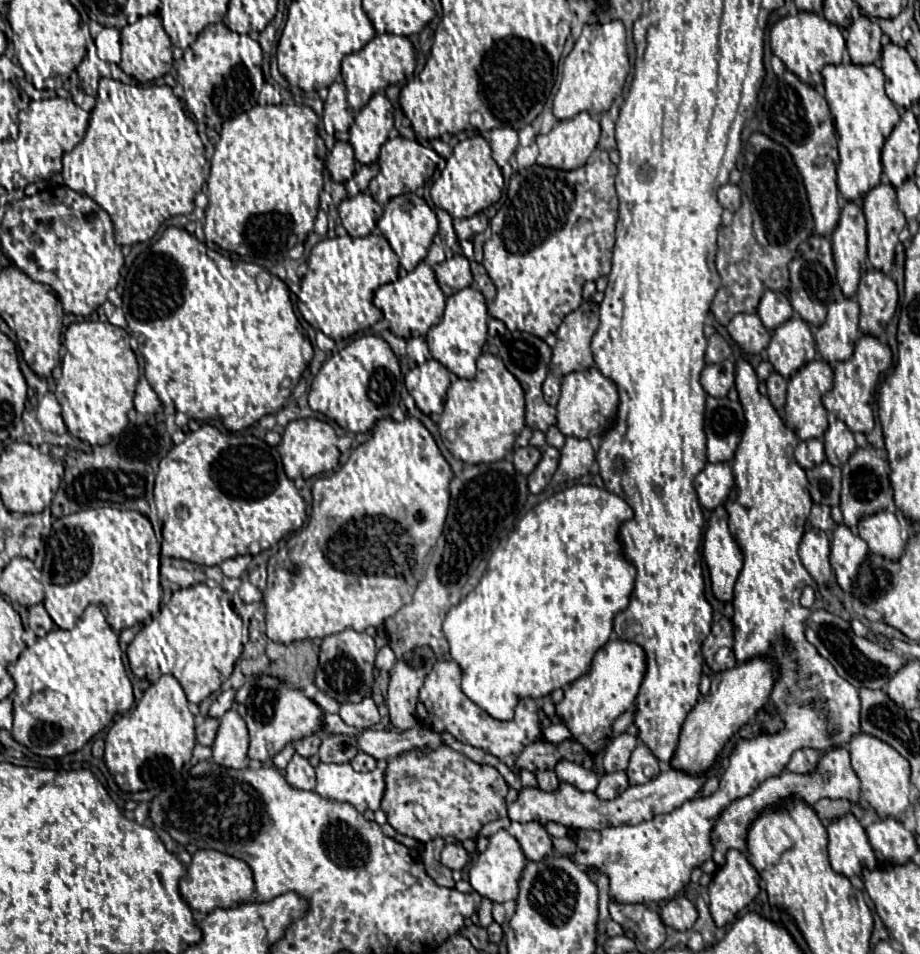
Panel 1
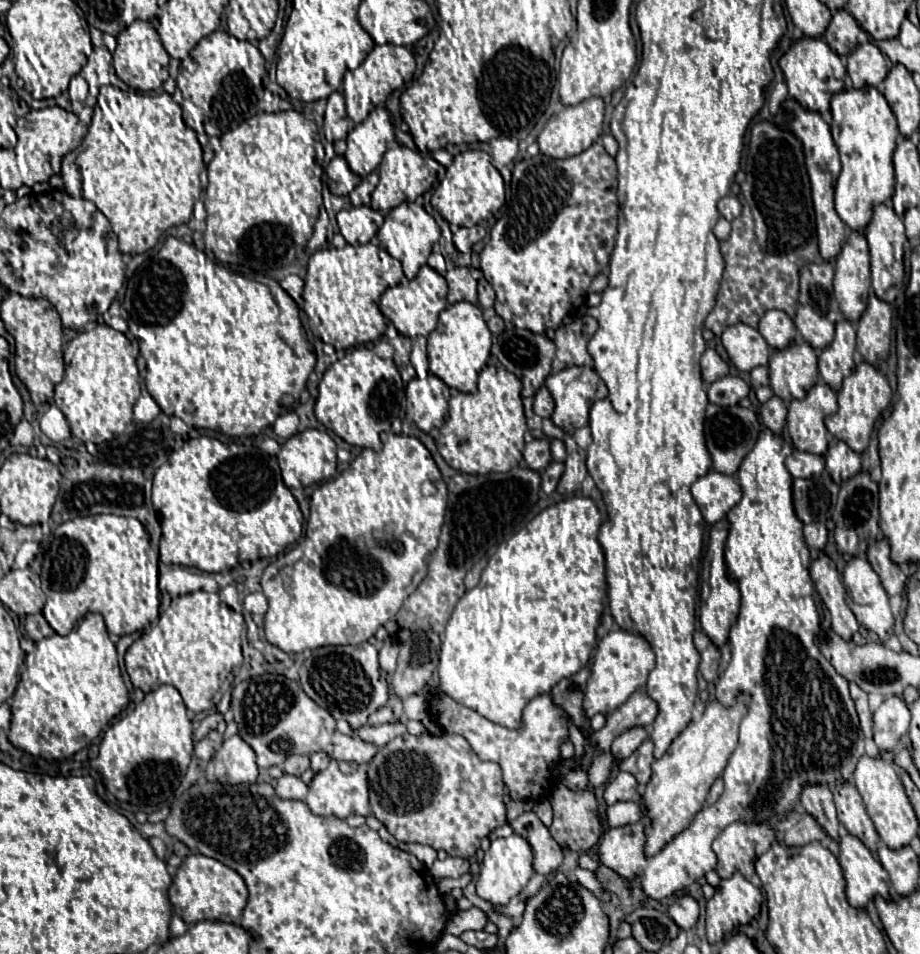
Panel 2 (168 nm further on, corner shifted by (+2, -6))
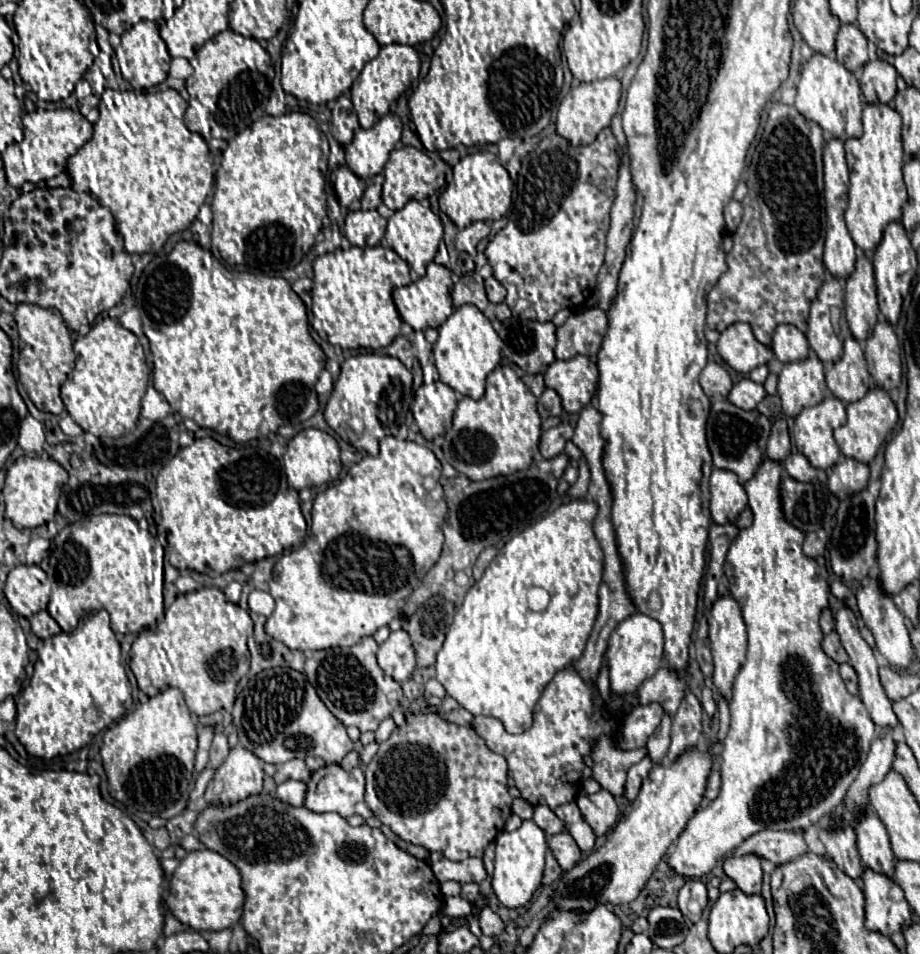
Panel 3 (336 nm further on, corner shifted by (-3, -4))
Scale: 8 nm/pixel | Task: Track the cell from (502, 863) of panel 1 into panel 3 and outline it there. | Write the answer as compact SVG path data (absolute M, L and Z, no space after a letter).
M525 820L515 832L501 832L497 838L495 852L495 874L493 874L493 890L499 902L507 908L519 908L531 900L535 890L541 886L543 868L545 868L545 850L547 838L545 832L533 822Z

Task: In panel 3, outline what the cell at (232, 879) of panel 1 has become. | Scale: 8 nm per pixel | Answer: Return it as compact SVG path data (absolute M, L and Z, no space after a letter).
M213 850L189 852L169 882L169 894L165 904L169 912L187 928L195 932L225 930L241 920L245 894L241 890L239 870L221 854Z

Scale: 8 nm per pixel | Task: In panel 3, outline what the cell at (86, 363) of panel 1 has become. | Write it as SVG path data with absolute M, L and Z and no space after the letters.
M109 316L99 318L87 336L73 344L77 354L75 370L61 386L61 398L69 416L85 430L99 438L119 438L129 434L141 412L141 398L149 384L149 368L141 342L133 332Z

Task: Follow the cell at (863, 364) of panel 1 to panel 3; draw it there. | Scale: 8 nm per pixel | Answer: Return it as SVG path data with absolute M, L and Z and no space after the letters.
M873 388L865 394L865 398L847 406L847 424L835 430L835 440L837 440L843 456L851 456L853 460L869 464L875 458L875 454L879 452L885 438L893 432L895 426L897 426L895 404L891 402L891 398L885 390Z

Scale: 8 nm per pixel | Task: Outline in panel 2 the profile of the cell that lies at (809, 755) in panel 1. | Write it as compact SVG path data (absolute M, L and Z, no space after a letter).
M806 782L806 786L802 786L802 794L800 794L800 802L802 808L812 814L818 824L834 838L838 840L838 828L840 822L836 818L836 808L834 808L834 798L832 792L826 784L816 784L816 782Z

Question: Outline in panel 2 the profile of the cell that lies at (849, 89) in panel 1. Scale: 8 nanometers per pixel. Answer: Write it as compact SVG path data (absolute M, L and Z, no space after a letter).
M874 86L832 94L830 110L830 130L842 160L842 170L836 180L836 212L850 230L862 230L870 222L872 206L890 200L894 194L892 152L900 132L886 98Z

